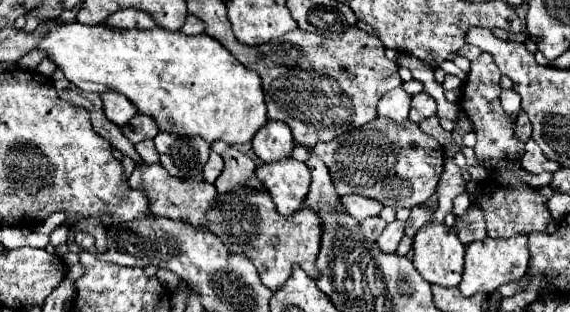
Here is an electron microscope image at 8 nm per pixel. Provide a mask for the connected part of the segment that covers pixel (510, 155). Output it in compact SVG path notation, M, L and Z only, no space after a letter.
M481 54L472 60L468 77L465 82L465 100L462 110L469 120L475 124L477 142L475 156L479 162L487 164L489 176L485 182L477 182L477 192L473 204L483 210L483 218L487 224L487 234L491 238L509 238L513 234L529 234L529 232L545 232L549 224L553 224L553 216L547 208L547 198L539 192L541 188L531 188L525 184L511 166L521 168L521 156L525 154L525 142L521 142L515 134L515 122L503 110L499 102L501 94L501 74L489 54Z

